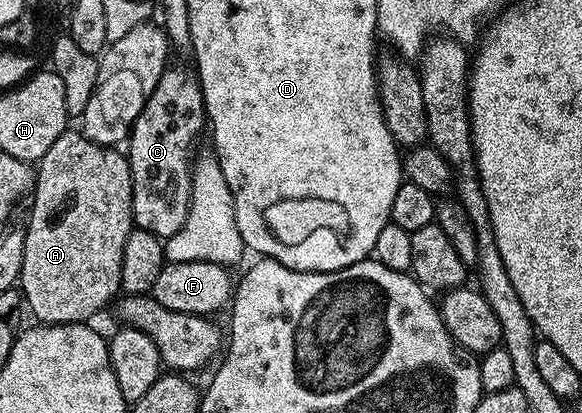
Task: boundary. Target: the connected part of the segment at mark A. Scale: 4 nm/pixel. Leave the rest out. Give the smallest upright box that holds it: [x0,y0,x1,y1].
[19,130,134,324]

